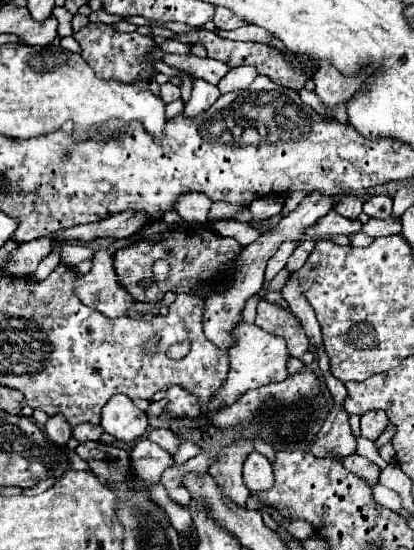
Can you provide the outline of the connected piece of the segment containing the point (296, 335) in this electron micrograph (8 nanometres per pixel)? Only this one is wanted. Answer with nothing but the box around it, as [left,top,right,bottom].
[255,299,309,357]

